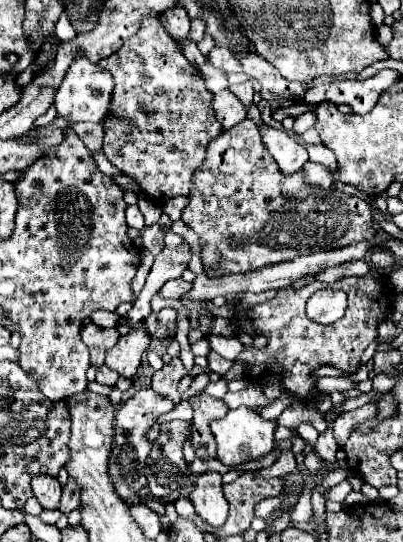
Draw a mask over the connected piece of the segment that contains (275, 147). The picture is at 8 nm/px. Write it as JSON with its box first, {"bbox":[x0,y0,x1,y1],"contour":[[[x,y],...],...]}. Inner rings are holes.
{"bbox":[259,123,309,175],"contour":[[[261,123],[259,133],[263,139],[263,147],[275,159],[275,163],[281,167],[281,171],[285,175],[293,175],[295,171],[299,171],[309,161],[305,145],[295,141],[283,129],[275,129],[271,125]]]}

